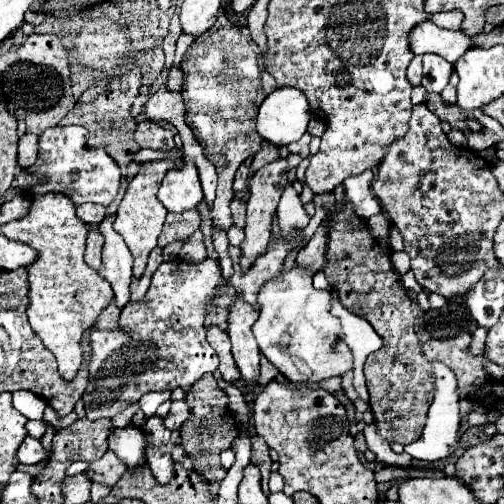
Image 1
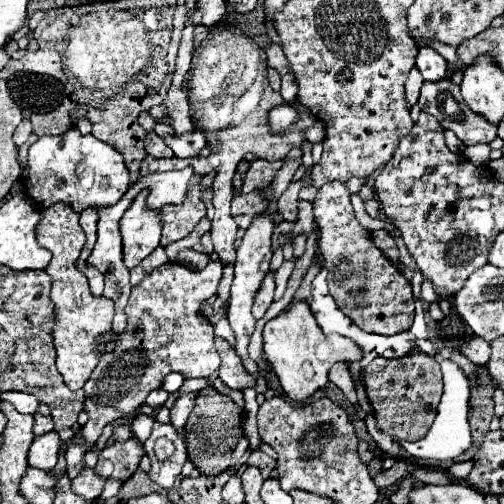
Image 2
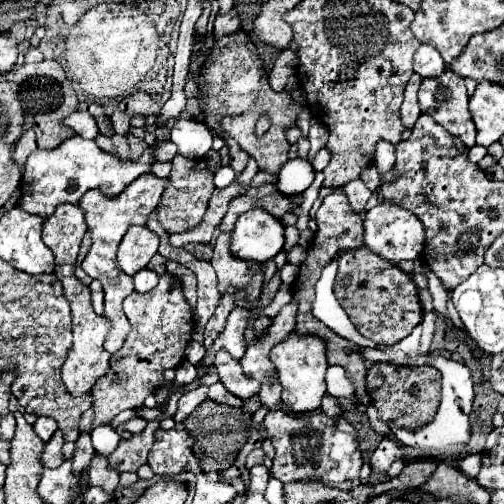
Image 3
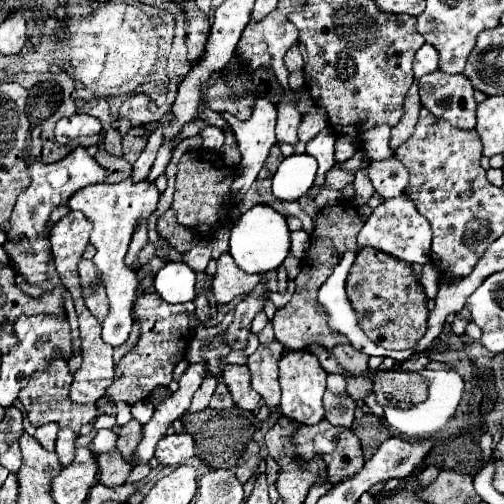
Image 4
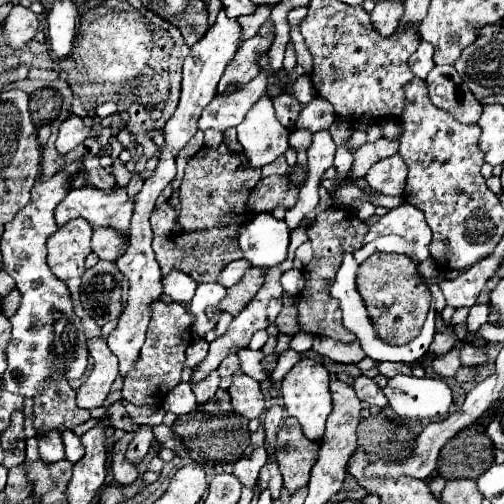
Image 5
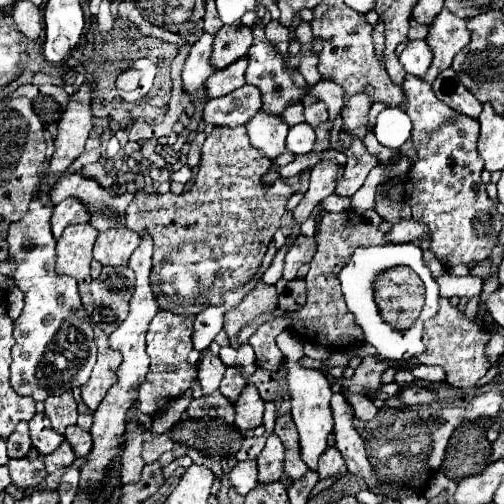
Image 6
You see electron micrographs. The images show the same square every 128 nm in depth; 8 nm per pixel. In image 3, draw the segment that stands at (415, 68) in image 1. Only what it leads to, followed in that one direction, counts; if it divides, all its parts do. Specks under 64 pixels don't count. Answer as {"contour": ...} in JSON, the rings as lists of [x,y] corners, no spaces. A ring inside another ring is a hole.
{"contour":[[[412,74],[412,78],[406,84],[406,90],[404,90],[404,102],[402,102],[402,108],[400,108],[400,116],[402,116],[402,124],[406,128],[412,128],[414,122],[418,120],[418,116],[420,116],[418,96],[416,96],[418,88],[420,88],[420,82],[422,82],[422,76]]]}

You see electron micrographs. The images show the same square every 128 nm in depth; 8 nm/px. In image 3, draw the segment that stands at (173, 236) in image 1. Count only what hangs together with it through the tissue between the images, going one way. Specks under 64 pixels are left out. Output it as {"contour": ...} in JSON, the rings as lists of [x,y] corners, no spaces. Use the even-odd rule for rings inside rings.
{"contour":[[[174,156],[172,160],[174,168],[170,172],[170,184],[168,190],[162,196],[160,206],[156,208],[156,216],[160,226],[168,232],[168,234],[176,234],[176,232],[188,232],[194,226],[200,224],[206,208],[208,208],[208,200],[212,196],[214,184],[212,178],[214,174],[208,170],[206,160],[198,158],[198,160],[188,160],[184,156]]]}

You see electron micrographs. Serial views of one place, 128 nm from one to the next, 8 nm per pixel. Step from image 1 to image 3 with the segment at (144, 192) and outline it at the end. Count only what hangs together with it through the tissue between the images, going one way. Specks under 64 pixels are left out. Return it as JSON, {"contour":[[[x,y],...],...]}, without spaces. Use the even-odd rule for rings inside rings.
{"contour":[[[132,226],[132,228],[128,228],[128,232],[122,238],[117,251],[119,267],[126,274],[134,276],[156,254],[158,242],[160,242],[160,238],[146,226]]]}

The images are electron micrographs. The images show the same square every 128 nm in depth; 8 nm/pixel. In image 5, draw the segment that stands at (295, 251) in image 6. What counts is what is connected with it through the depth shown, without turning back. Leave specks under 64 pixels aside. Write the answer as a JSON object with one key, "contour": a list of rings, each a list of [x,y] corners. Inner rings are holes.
{"contour":[[[270,268],[270,270],[266,272],[266,276],[264,276],[264,286],[262,286],[260,292],[254,296],[254,300],[232,320],[232,324],[230,324],[230,328],[226,330],[226,334],[218,336],[214,342],[210,342],[210,352],[208,352],[208,356],[206,356],[198,366],[192,368],[192,372],[190,372],[190,386],[196,386],[196,384],[202,380],[202,376],[208,376],[208,372],[214,372],[214,370],[218,368],[218,364],[224,360],[224,356],[246,348],[246,346],[250,344],[250,338],[252,338],[252,334],[254,334],[256,330],[262,330],[262,328],[266,328],[270,322],[276,320],[276,316],[278,316],[278,312],[280,312],[280,308],[282,308],[280,276],[282,276],[282,270],[280,270],[280,268]]]}

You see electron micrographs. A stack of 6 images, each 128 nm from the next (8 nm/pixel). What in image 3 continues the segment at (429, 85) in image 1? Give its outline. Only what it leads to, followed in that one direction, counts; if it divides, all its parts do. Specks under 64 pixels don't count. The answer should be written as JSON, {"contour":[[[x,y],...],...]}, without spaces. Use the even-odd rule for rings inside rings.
{"contour":[[[422,44],[414,54],[414,72],[422,78],[440,76],[446,70],[446,64],[434,46]]]}

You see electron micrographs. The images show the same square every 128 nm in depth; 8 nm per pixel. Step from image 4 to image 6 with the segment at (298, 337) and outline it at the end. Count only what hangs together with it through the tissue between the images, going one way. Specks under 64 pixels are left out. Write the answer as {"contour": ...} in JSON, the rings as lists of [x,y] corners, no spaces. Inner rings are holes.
{"contour":[[[346,210],[340,214],[322,214],[318,230],[316,230],[316,254],[310,262],[310,272],[306,274],[306,290],[308,298],[306,304],[296,312],[296,314],[284,314],[278,320],[272,320],[264,326],[258,328],[256,334],[250,336],[250,346],[256,352],[256,360],[262,362],[260,366],[266,370],[278,370],[282,364],[282,352],[278,350],[274,338],[282,330],[292,330],[298,336],[304,336],[312,344],[322,344],[330,350],[344,350],[344,348],[354,348],[362,342],[362,330],[358,330],[354,316],[346,308],[346,302],[340,292],[340,282],[338,282],[338,272],[344,268],[344,264],[350,260],[354,248],[358,246],[374,246],[374,244],[386,244],[384,234],[368,224],[362,216],[358,216],[354,210]]]}

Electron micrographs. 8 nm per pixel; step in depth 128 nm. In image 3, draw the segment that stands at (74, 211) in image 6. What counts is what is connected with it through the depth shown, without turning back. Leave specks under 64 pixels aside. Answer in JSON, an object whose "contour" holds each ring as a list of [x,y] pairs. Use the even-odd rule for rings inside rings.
{"contour":[[[148,174],[148,176],[138,176],[132,184],[128,184],[128,188],[124,188],[124,192],[120,192],[120,196],[114,196],[114,198],[108,198],[104,196],[102,192],[86,192],[82,198],[80,198],[80,208],[84,210],[84,216],[86,216],[86,224],[92,232],[92,246],[86,254],[86,258],[82,260],[82,270],[90,276],[90,278],[96,278],[100,280],[100,284],[104,286],[104,306],[106,306],[106,318],[112,320],[112,332],[108,334],[106,342],[104,342],[104,348],[114,354],[122,348],[128,332],[130,332],[130,322],[128,318],[124,316],[122,312],[122,302],[128,294],[134,292],[134,282],[132,282],[132,276],[128,276],[126,272],[122,272],[116,264],[116,250],[118,250],[118,244],[120,240],[124,238],[126,230],[130,224],[146,224],[148,220],[148,214],[152,210],[156,210],[156,206],[160,204],[162,200],[162,194],[168,186],[168,178],[158,178],[154,174]]]}

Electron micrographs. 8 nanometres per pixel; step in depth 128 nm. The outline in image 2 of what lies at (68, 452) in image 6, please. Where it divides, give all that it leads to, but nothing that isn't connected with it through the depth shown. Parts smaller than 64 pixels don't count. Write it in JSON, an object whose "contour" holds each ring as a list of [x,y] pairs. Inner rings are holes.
{"contour":[[[34,414],[34,434],[38,436],[38,434],[46,434],[46,432],[50,432],[54,428],[54,422],[52,422],[52,418],[48,416],[42,416],[42,414]]]}

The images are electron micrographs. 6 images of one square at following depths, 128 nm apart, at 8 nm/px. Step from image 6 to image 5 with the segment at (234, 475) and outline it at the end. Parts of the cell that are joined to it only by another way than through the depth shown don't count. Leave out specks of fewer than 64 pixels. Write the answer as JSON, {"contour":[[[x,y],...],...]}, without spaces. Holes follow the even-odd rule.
{"contour":[[[260,446],[252,452],[252,456],[244,456],[240,458],[234,466],[232,472],[238,476],[238,480],[242,482],[242,486],[252,488],[254,482],[258,480],[258,472],[260,468],[266,464],[266,450]]]}

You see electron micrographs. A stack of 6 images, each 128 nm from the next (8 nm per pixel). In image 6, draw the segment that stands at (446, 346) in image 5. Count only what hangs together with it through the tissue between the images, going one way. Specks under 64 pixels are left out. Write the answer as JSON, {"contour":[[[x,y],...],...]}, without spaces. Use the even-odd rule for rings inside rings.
{"contour":[[[440,298],[440,310],[434,318],[424,322],[425,334],[423,343],[426,352],[418,356],[420,364],[438,364],[446,370],[446,380],[454,388],[472,388],[478,384],[478,380],[488,372],[490,362],[484,354],[484,346],[490,338],[490,334],[482,332],[482,326],[474,320],[466,320],[462,312],[458,312],[454,306],[450,306],[448,298]]]}

